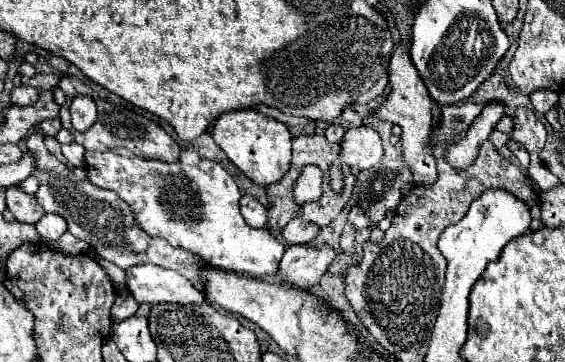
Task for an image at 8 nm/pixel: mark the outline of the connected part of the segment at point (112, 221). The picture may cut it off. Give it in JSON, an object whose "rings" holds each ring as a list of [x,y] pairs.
{"rings":[[[32,133],[26,141],[26,151],[32,149],[32,153],[36,153],[36,173],[32,173],[40,187],[34,193],[38,203],[44,207],[46,213],[58,213],[60,217],[66,219],[68,223],[68,231],[86,241],[102,259],[112,261],[114,265],[118,265],[120,269],[132,269],[132,265],[144,265],[144,263],[152,263],[158,267],[166,267],[166,269],[174,269],[180,275],[188,277],[196,289],[202,291],[200,281],[198,281],[198,267],[202,265],[202,259],[184,251],[184,249],[176,249],[172,247],[168,241],[160,239],[160,237],[150,237],[148,233],[144,233],[132,217],[132,211],[128,209],[128,205],[112,191],[100,189],[96,185],[92,185],[88,179],[80,181],[74,177],[74,171],[60,163],[44,145],[44,139],[40,133]]]}

